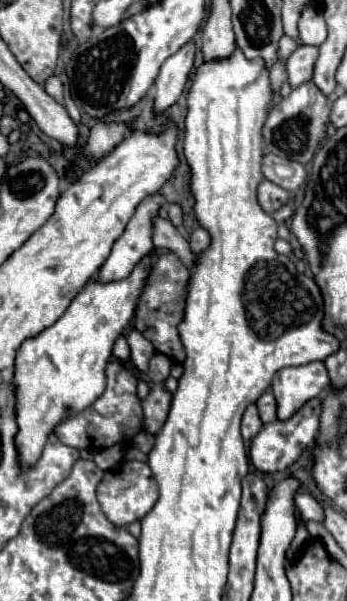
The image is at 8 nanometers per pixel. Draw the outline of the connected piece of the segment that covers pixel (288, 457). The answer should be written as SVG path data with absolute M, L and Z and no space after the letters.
M315 397L315 399L307 401L293 417L289 417L285 421L265 423L261 433L251 441L251 447L249 447L251 463L263 473L285 471L287 467L291 467L301 457L301 453L315 443L317 429L319 429L319 413L321 413L321 399Z

